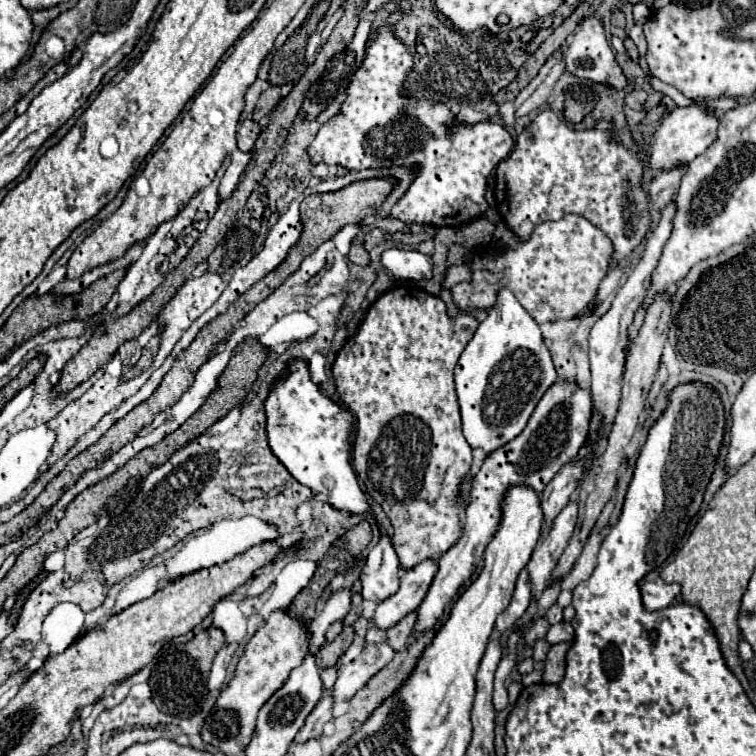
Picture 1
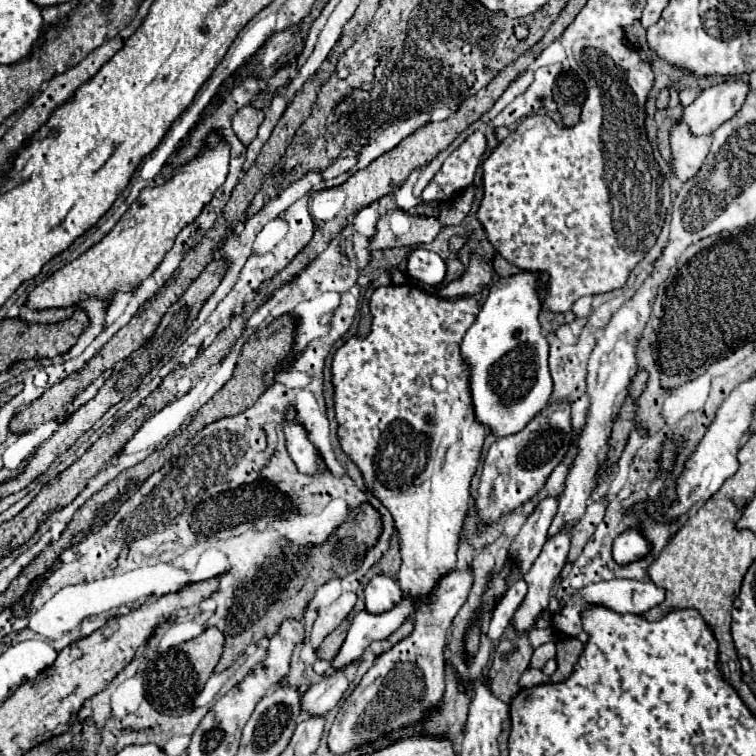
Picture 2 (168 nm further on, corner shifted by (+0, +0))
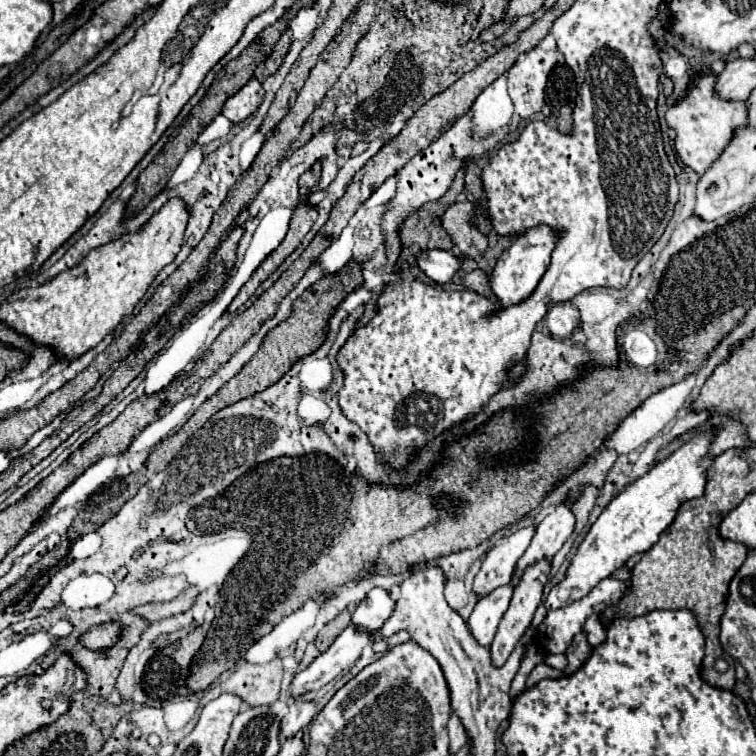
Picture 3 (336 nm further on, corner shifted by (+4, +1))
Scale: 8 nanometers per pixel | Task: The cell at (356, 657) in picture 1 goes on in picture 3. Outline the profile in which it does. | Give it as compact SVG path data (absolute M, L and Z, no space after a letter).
M297 698L291 706L287 716L281 720L281 738L289 738L293 734L297 734L301 728L309 726L309 722L313 720L313 716L317 714L317 702L315 700L303 700Z

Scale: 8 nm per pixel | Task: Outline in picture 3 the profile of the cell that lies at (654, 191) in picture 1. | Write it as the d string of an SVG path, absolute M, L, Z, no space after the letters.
M695 74L687 96L679 100L675 106L667 110L667 124L675 130L675 150L679 154L679 160L691 168L697 174L703 174L711 162L723 152L723 146L731 140L731 134L735 128L747 124L747 108L745 102L723 102L713 92L715 76L707 74Z

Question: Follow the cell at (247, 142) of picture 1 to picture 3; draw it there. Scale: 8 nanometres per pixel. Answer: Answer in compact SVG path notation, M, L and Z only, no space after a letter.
M251 78L235 96L231 96L225 106L223 106L223 116L227 116L233 124L243 122L245 118L249 118L251 114L255 114L255 110L261 106L265 96L263 86Z

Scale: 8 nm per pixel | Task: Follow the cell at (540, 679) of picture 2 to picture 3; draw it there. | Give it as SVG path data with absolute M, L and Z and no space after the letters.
M539 664L539 666L535 666L535 670L529 674L529 678L527 678L527 688L535 686L537 682L541 682L541 680L545 680L545 678L561 678L561 676L563 676L561 670L553 670L553 668L549 668L547 664Z

